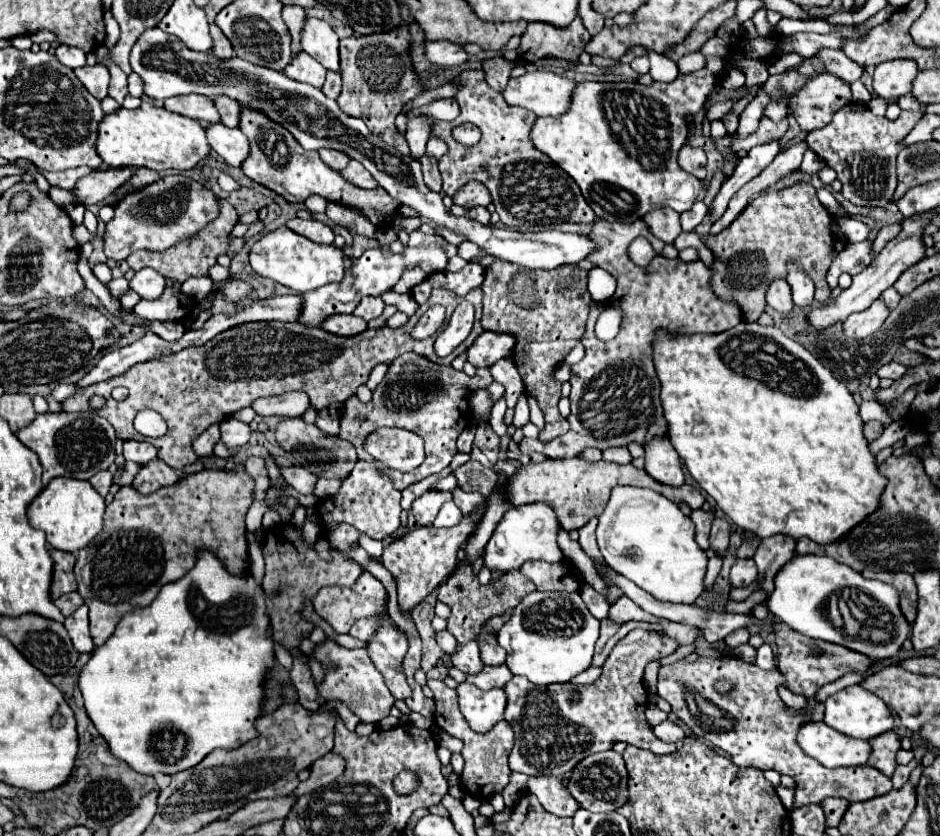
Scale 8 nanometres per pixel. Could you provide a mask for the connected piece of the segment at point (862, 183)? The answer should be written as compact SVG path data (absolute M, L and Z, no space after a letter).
M848 103L838 109L832 121L808 133L806 143L828 167L838 173L842 181L842 195L854 203L864 207L884 207L892 201L896 191L896 155L902 149L898 143L912 131L912 127L922 119L924 105L920 111L902 111L902 115L894 121L886 117L876 117L862 103Z

